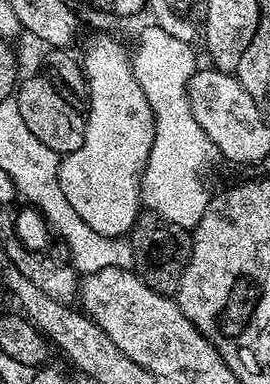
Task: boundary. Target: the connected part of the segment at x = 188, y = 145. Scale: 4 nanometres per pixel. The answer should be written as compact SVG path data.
M157 26L146 28L138 40L138 49L132 52L131 64L133 76L140 83L140 88L148 98L154 120L154 138L149 160L142 172L141 194L143 205L152 212L168 218L170 222L187 230L192 230L204 218L204 210L208 210L211 193L206 186L206 176L215 167L210 160L210 152L218 152L217 146L200 130L196 118L190 112L190 93L188 85L190 77L196 71L193 47L189 43L174 38L171 34Z

